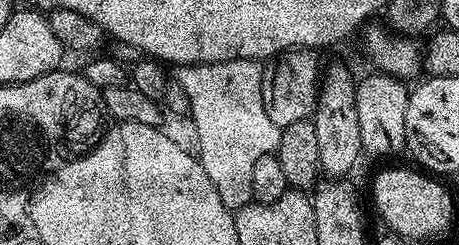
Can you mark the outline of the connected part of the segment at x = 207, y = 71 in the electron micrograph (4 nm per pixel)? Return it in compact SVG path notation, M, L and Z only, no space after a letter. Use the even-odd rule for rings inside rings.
M257 59L192 63L177 68L176 82L188 93L188 119L194 122L198 134L196 158L208 173L208 181L216 185L220 201L232 212L252 202L252 169L260 157L275 154L280 145L282 128L272 125L268 113L264 113L262 69Z

